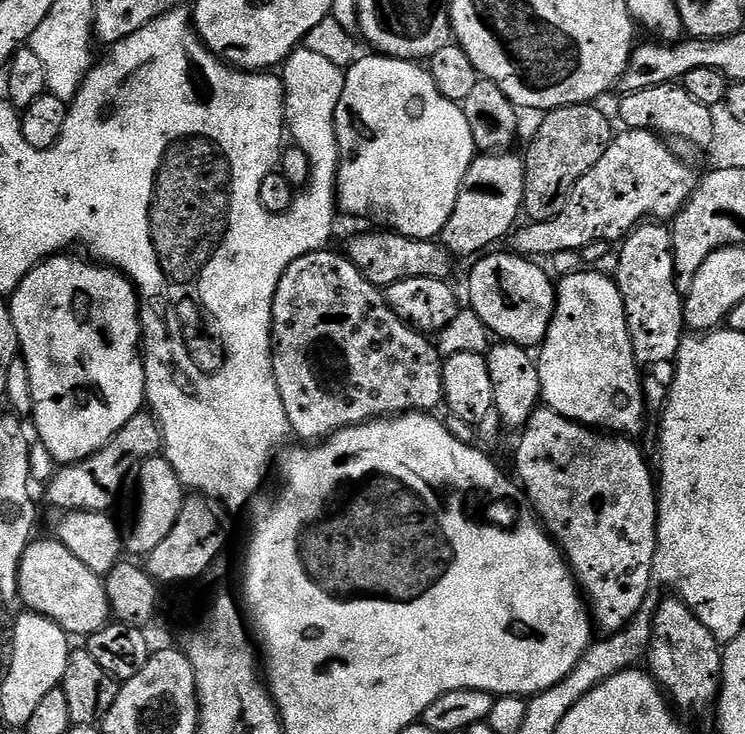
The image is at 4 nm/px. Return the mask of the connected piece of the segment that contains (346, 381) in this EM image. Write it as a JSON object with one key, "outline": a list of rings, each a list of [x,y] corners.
{"outline":[[[333,250],[323,252],[311,252],[294,262],[282,274],[278,282],[278,290],[274,290],[274,302],[272,303],[272,365],[274,366],[274,378],[278,382],[278,394],[282,394],[282,406],[286,406],[286,418],[290,422],[292,432],[300,435],[304,442],[319,442],[333,436],[338,430],[364,424],[368,420],[379,420],[402,416],[405,412],[435,413],[436,407],[444,404],[444,387],[442,386],[442,372],[444,360],[436,349],[435,343],[427,335],[415,332],[394,310],[390,310],[387,295],[376,285],[371,284],[363,274],[354,266],[347,255],[340,256]]]}

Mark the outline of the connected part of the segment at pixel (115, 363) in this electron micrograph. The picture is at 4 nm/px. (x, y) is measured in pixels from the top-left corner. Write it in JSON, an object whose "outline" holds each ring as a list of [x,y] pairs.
{"outline":[[[61,254],[61,255],[59,255],[59,256],[52,256],[52,257],[51,257],[51,258],[49,258],[49,260],[43,260],[43,261],[42,261],[42,263],[41,263],[41,264],[40,264],[40,265],[38,265],[38,266],[37,266],[37,267],[36,267],[36,268],[35,268],[35,269],[34,269],[34,270],[30,270],[30,274],[26,274],[26,278],[22,278],[22,282],[21,282],[21,283],[20,283],[20,284],[19,284],[19,285],[18,285],[18,286],[17,286],[17,287],[16,287],[16,290],[15,290],[15,292],[13,292],[13,293],[12,293],[12,295],[11,295],[11,297],[10,297],[10,307],[11,307],[11,310],[12,310],[12,321],[13,321],[13,322],[14,322],[14,330],[15,330],[15,331],[16,331],[16,332],[17,332],[17,333],[18,333],[18,335],[19,335],[19,336],[20,336],[20,352],[21,352],[21,353],[22,353],[22,358],[23,358],[23,359],[24,359],[24,361],[25,361],[25,362],[26,362],[26,366],[27,366],[27,367],[28,367],[28,369],[29,369],[29,370],[30,370],[30,390],[31,390],[31,391],[32,391],[32,415],[31,415],[31,419],[32,419],[32,420],[33,420],[33,421],[35,421],[35,420],[36,420],[36,432],[37,432],[37,434],[38,434],[38,435],[40,435],[40,440],[41,440],[41,442],[42,442],[42,443],[44,443],[44,448],[45,448],[45,450],[46,450],[46,451],[48,451],[48,452],[49,452],[49,454],[50,454],[50,455],[52,455],[52,456],[53,456],[53,458],[54,458],[54,459],[56,459],[56,460],[57,460],[57,462],[58,462],[58,463],[57,463],[57,465],[60,465],[60,466],[63,466],[63,465],[66,465],[66,464],[77,464],[77,462],[79,462],[79,460],[87,460],[87,459],[88,459],[88,457],[90,457],[90,456],[93,456],[93,455],[94,455],[94,453],[95,453],[95,452],[101,452],[101,450],[103,450],[103,449],[104,449],[104,447],[106,447],[106,446],[107,446],[107,444],[108,444],[108,443],[109,443],[109,442],[110,442],[110,438],[114,438],[114,434],[118,434],[118,430],[122,430],[122,426],[126,426],[126,422],[130,422],[130,418],[134,418],[134,417],[135,417],[135,416],[136,416],[136,415],[137,415],[137,414],[139,414],[139,413],[140,413],[140,411],[142,411],[142,409],[143,409],[143,408],[144,408],[144,407],[145,407],[145,404],[146,404],[146,401],[145,401],[145,398],[144,398],[144,358],[143,358],[143,355],[142,355],[142,329],[141,329],[141,326],[140,326],[140,297],[139,297],[139,296],[137,296],[137,294],[136,294],[136,285],[135,285],[135,284],[133,284],[133,283],[132,283],[132,281],[131,281],[131,280],[129,280],[129,279],[128,279],[128,277],[127,277],[127,276],[125,276],[125,275],[124,275],[124,273],[123,273],[123,272],[117,272],[117,271],[116,271],[116,269],[115,269],[115,268],[113,268],[113,267],[111,267],[111,266],[105,266],[105,265],[103,265],[103,264],[101,264],[101,263],[99,263],[99,262],[93,262],[93,261],[92,261],[92,260],[91,260],[91,259],[88,259],[88,258],[83,258],[83,259],[84,259],[84,260],[79,260],[79,258],[78,258],[78,257],[76,257],[76,256],[72,256],[72,255],[76,255],[76,254]]]}

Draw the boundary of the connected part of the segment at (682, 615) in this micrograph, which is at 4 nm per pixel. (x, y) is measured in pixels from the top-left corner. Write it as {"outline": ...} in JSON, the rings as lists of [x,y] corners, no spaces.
{"outline":[[[678,598],[671,599],[662,601],[657,608],[654,608],[652,637],[646,653],[646,659],[648,659],[647,671],[656,679],[657,684],[664,689],[669,701],[681,713],[704,712],[708,707],[709,711],[717,703],[722,687],[724,653],[721,641],[716,640],[714,634],[710,634],[710,630],[706,630],[706,626],[696,617],[694,610],[687,608]]]}

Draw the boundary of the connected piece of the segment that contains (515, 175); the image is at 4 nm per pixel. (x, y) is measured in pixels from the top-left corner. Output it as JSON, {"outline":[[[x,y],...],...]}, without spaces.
{"outline":[[[511,151],[480,154],[472,161],[470,170],[466,170],[466,178],[464,179],[464,186],[458,194],[458,202],[454,202],[454,210],[450,214],[442,233],[442,243],[452,253],[453,257],[479,257],[481,254],[487,253],[493,246],[499,245],[496,243],[504,235],[505,239],[517,227],[518,221],[516,219],[521,219],[524,207],[524,158],[520,154],[512,155]]]}

